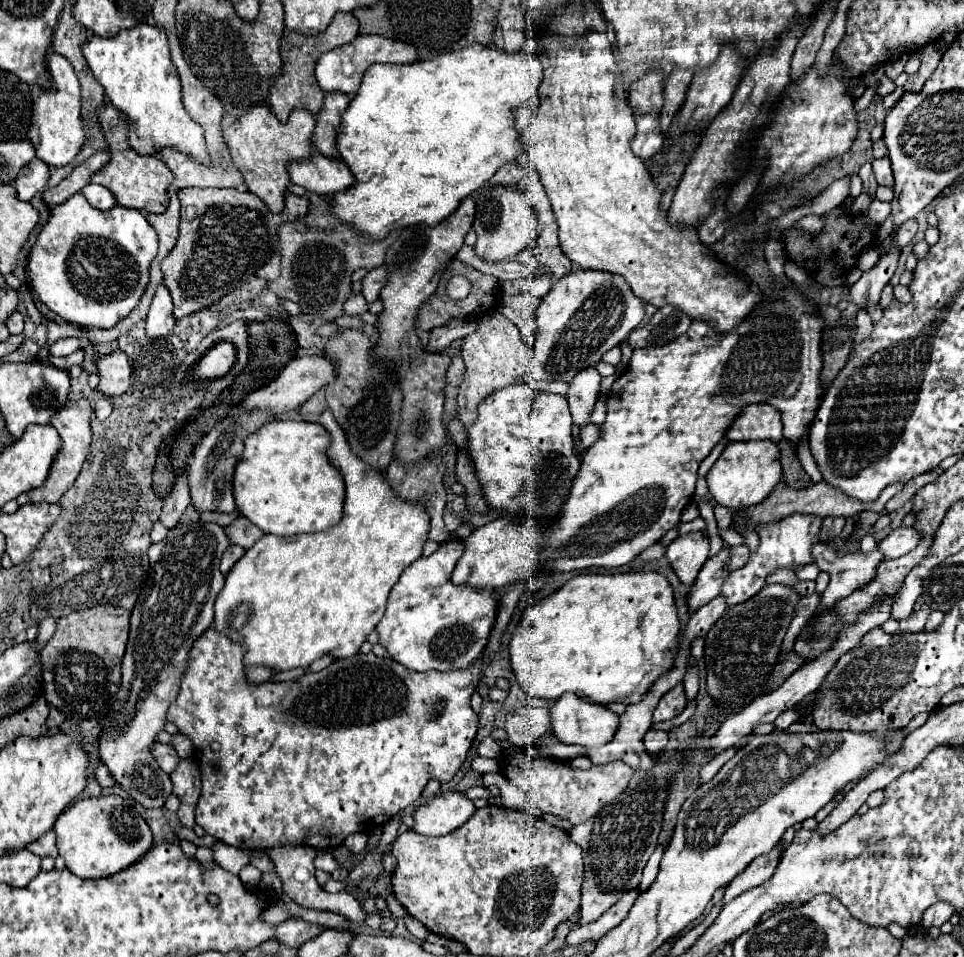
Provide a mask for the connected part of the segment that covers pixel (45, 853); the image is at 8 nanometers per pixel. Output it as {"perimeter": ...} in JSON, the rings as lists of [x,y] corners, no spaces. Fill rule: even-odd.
{"perimeter":[[[47,831],[45,835],[41,835],[37,841],[33,841],[27,847],[31,853],[39,855],[39,857],[57,857],[57,845],[55,845],[55,831]]]}

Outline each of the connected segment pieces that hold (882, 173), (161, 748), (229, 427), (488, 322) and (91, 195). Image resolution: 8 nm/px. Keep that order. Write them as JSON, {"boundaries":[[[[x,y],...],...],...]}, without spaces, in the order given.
{"boundaries":[[[[881,157],[881,159],[873,159],[873,173],[879,185],[887,185],[893,187],[893,171],[889,165],[889,157]]],[[[153,743],[151,745],[151,755],[157,759],[157,765],[165,771],[165,773],[173,773],[173,769],[179,763],[179,755],[171,745],[163,745],[163,743]]],[[[249,411],[241,413],[239,417],[227,417],[221,423],[217,423],[193,449],[189,457],[189,493],[191,493],[191,505],[199,511],[217,511],[217,513],[233,513],[235,511],[235,499],[233,499],[233,471],[235,463],[239,461],[243,439],[247,433],[253,433],[267,421],[273,421],[273,417],[265,411]]],[[[487,313],[475,333],[467,335],[463,339],[461,347],[463,359],[465,359],[465,379],[459,389],[459,419],[465,427],[471,427],[473,421],[477,421],[477,407],[483,403],[483,397],[489,397],[497,389],[523,383],[525,377],[525,365],[529,361],[529,349],[521,341],[521,335],[507,317],[501,313]]],[[[87,183],[85,189],[81,189],[81,193],[87,197],[87,201],[89,201],[93,207],[97,207],[97,209],[101,209],[101,211],[109,211],[109,209],[115,205],[113,193],[111,193],[107,187],[103,187],[103,185]]]]}

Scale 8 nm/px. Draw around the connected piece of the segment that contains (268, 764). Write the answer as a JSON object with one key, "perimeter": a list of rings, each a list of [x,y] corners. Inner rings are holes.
{"perimeter":[[[539,575],[531,581],[523,581],[513,585],[511,591],[507,591],[505,595],[501,595],[501,607],[499,607],[499,615],[497,615],[497,623],[495,629],[491,633],[491,641],[485,649],[485,655],[481,661],[477,661],[471,669],[467,671],[407,671],[405,667],[401,667],[397,661],[393,659],[383,659],[377,657],[373,653],[363,655],[357,653],[353,657],[347,659],[337,659],[333,661],[329,667],[325,667],[323,671],[309,671],[303,677],[295,679],[295,681],[285,681],[285,683],[273,683],[273,681],[265,681],[263,685],[251,683],[245,679],[245,663],[243,663],[243,655],[245,655],[245,647],[241,643],[231,641],[227,635],[223,635],[221,631],[217,631],[215,627],[209,627],[195,643],[193,649],[189,651],[189,667],[185,671],[185,675],[181,677],[181,685],[183,689],[179,691],[177,699],[173,701],[173,705],[167,711],[167,719],[179,729],[179,733],[187,735],[195,747],[195,751],[201,755],[199,757],[199,771],[201,771],[201,781],[203,781],[203,793],[199,797],[197,809],[195,809],[195,821],[197,825],[201,825],[211,837],[215,837],[217,841],[237,847],[237,849],[245,849],[245,851],[267,851],[271,847],[297,847],[297,845],[307,845],[307,847],[315,847],[315,849],[325,849],[325,851],[333,851],[333,847],[341,847],[341,843],[351,835],[351,833],[369,833],[373,829],[377,829],[379,825],[385,825],[393,815],[397,815],[399,811],[403,811],[405,807],[413,805],[429,779],[437,779],[437,781],[451,781],[455,777],[455,773],[461,769],[463,761],[467,759],[467,753],[475,741],[477,735],[477,713],[471,709],[471,695],[475,693],[475,687],[479,683],[479,675],[483,669],[485,659],[499,647],[499,639],[501,639],[501,631],[505,629],[519,597],[525,593],[527,587],[539,589],[545,581],[549,579],[549,575]],[[281,697],[287,697],[289,701],[297,701],[297,709],[299,715],[297,723],[291,723],[289,719],[283,719],[279,705],[281,705]]]}

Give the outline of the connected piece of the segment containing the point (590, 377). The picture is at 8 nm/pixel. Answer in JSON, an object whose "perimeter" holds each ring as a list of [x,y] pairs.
{"perimeter":[[[595,367],[583,369],[581,373],[577,373],[577,377],[569,381],[569,391],[565,397],[569,401],[569,409],[575,425],[579,427],[587,425],[587,419],[599,395],[599,383],[601,383],[601,375],[597,373]]]}

